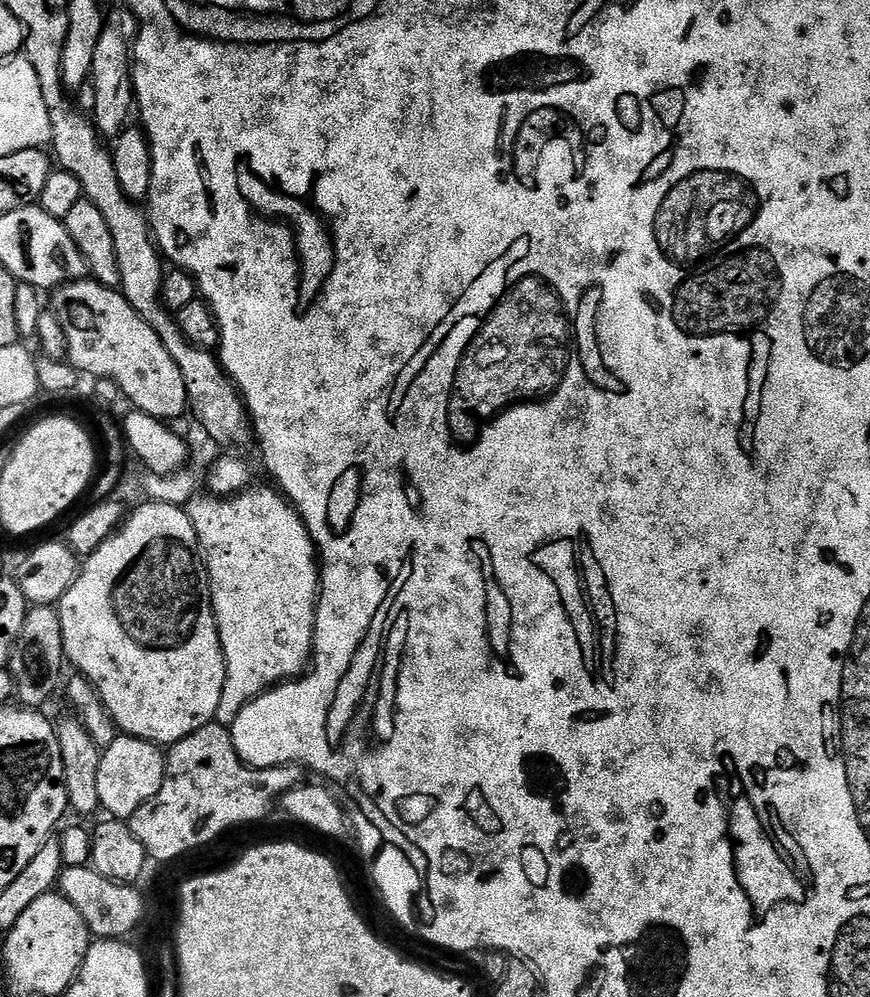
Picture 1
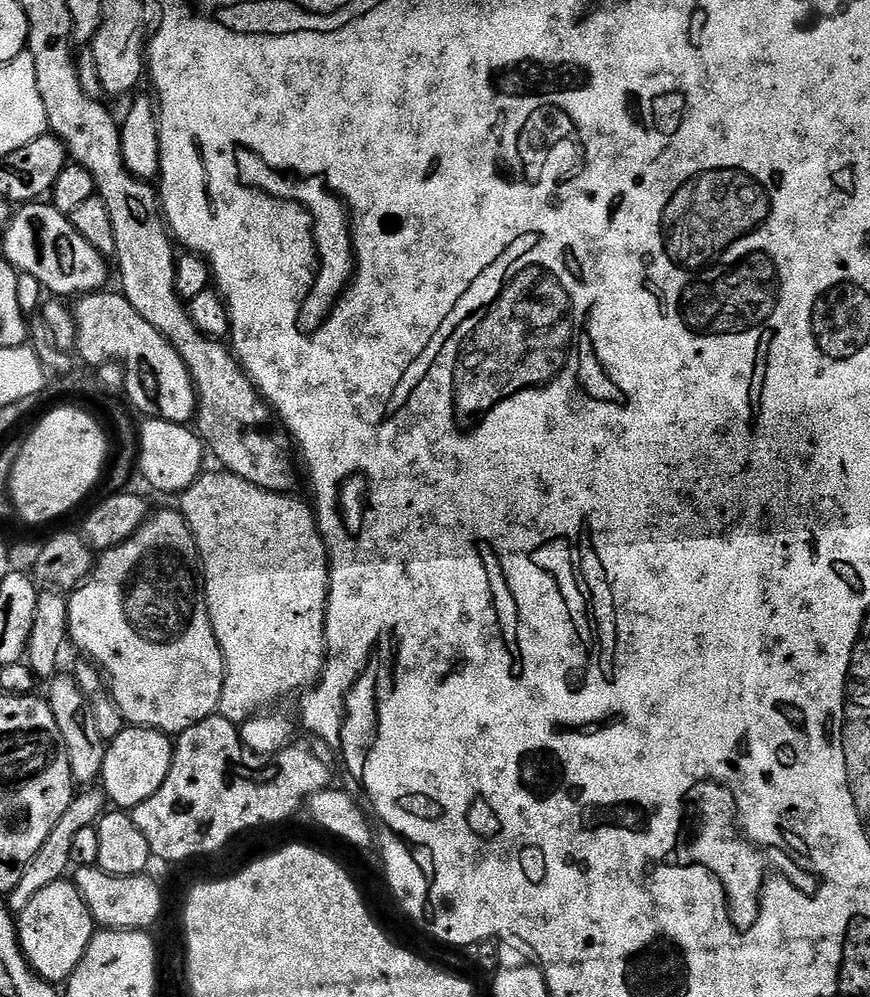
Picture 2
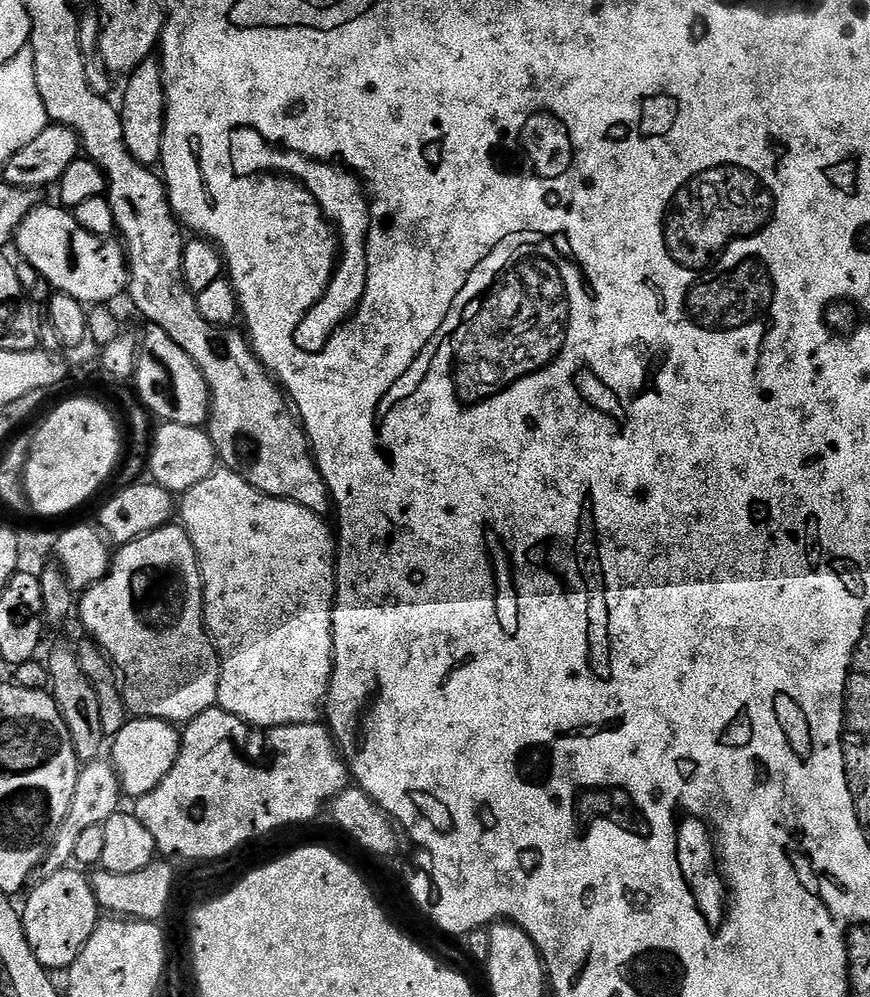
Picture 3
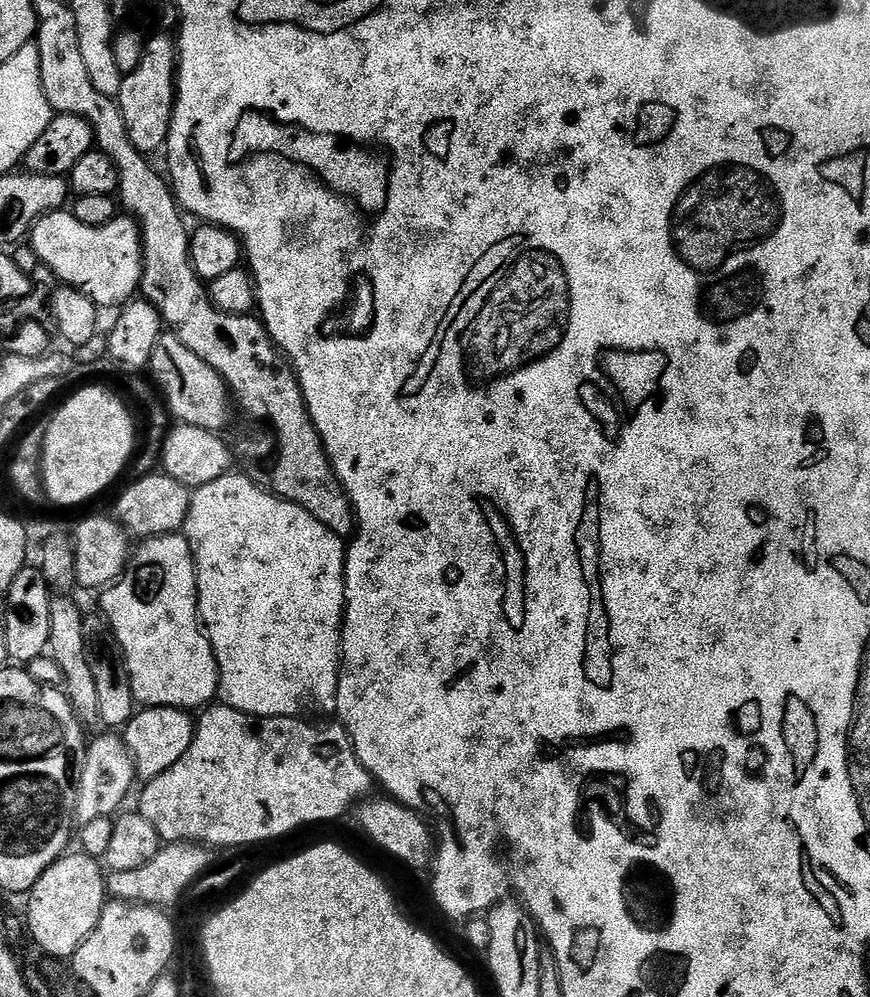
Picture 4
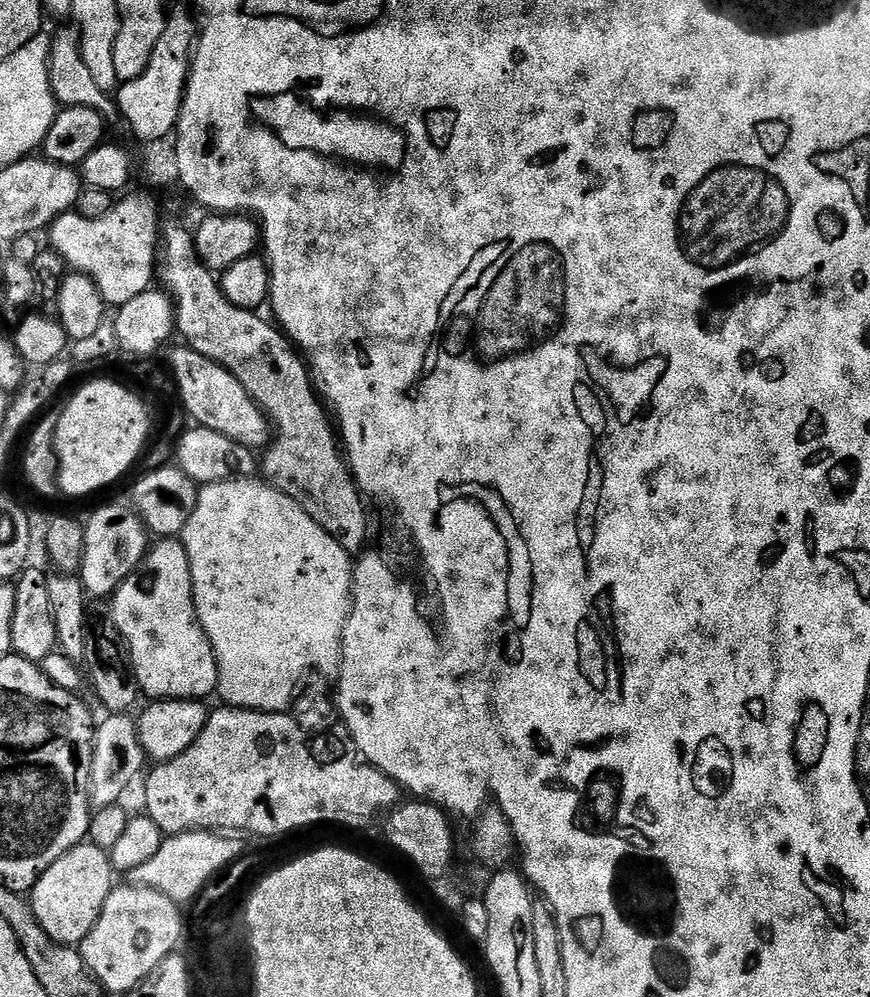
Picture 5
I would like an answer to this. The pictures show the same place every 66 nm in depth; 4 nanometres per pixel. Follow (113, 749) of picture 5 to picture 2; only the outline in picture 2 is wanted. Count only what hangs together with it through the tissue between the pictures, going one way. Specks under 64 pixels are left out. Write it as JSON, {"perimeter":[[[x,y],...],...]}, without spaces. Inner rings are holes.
{"perimeter":[[[92,786],[87,790],[77,791],[73,795],[66,814],[62,814],[62,818],[58,818],[58,826],[54,826],[54,830],[50,830],[50,838],[46,838],[46,842],[42,842],[42,850],[38,850],[38,854],[34,854],[30,866],[26,866],[26,870],[22,870],[22,878],[18,878],[18,886],[14,886],[14,890],[7,893],[8,908],[13,914],[26,910],[26,906],[30,906],[30,901],[41,890],[46,890],[46,886],[65,879],[69,875],[70,869],[73,867],[70,849],[74,846],[75,835],[93,827],[105,811],[106,797],[99,787]]]}

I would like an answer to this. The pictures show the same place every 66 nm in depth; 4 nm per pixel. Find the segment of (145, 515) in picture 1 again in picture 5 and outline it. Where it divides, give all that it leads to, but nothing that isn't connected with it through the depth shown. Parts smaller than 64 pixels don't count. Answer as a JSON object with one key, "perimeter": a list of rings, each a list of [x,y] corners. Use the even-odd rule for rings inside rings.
{"perimeter":[[[164,538],[153,543],[140,567],[116,589],[110,603],[115,631],[122,637],[127,655],[132,655],[130,672],[135,687],[143,695],[145,692],[149,701],[203,701],[208,698],[204,696],[215,693],[216,655],[196,613],[190,562],[179,539]]]}

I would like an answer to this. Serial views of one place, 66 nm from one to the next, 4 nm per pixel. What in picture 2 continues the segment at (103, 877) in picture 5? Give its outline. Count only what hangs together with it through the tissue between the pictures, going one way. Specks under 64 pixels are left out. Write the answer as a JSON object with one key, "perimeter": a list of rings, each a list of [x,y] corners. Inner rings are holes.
{"perimeter":[[[65,878],[46,886],[30,901],[26,910],[18,913],[18,938],[20,949],[26,954],[30,966],[43,980],[67,981],[74,974],[86,946],[90,946],[98,925],[92,919],[90,910],[71,879]]]}

